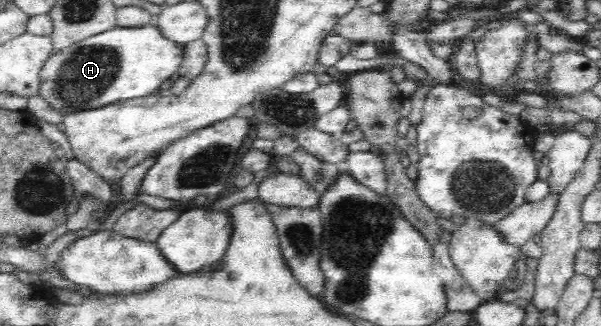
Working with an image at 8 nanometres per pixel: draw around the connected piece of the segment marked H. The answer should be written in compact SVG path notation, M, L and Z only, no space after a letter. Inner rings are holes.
M154 16L148 25L142 27L116 26L104 33L87 37L62 51L53 51L42 70L40 96L62 115L147 97L156 93L164 82L178 77L184 52L185 44L164 37Z

